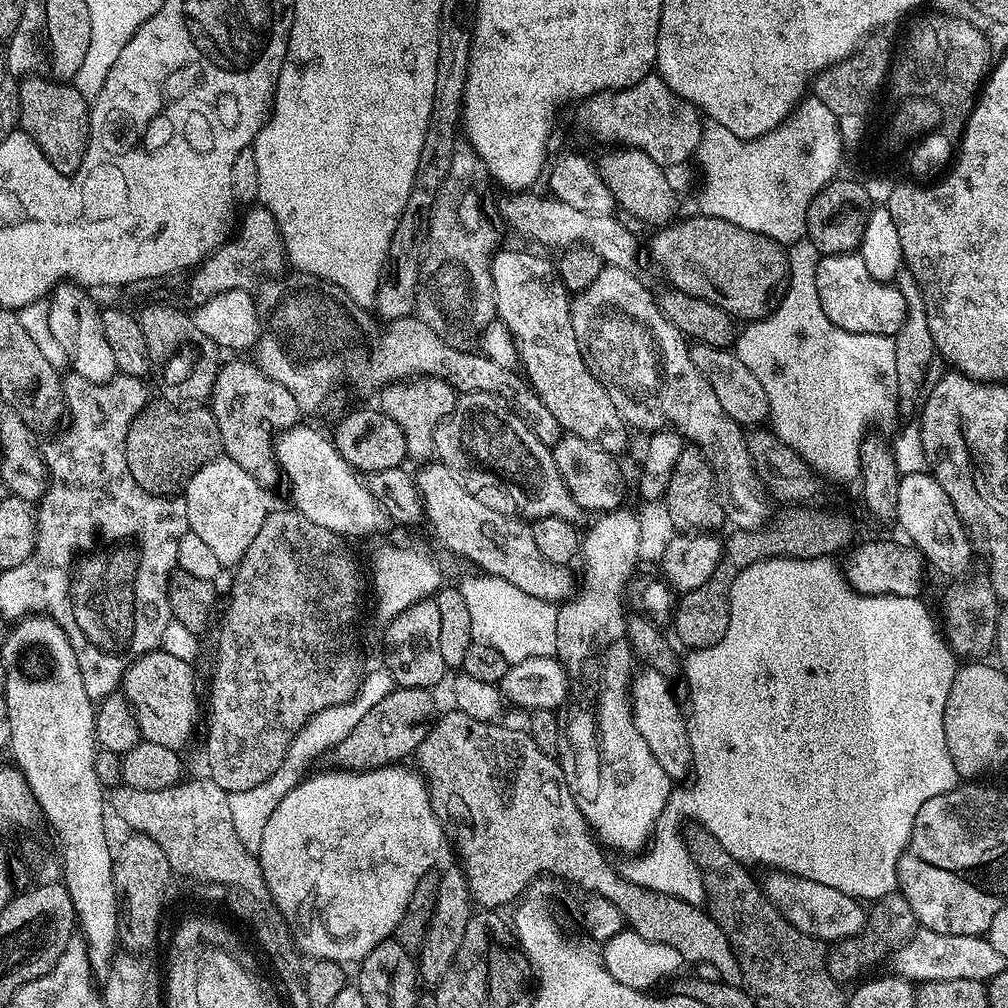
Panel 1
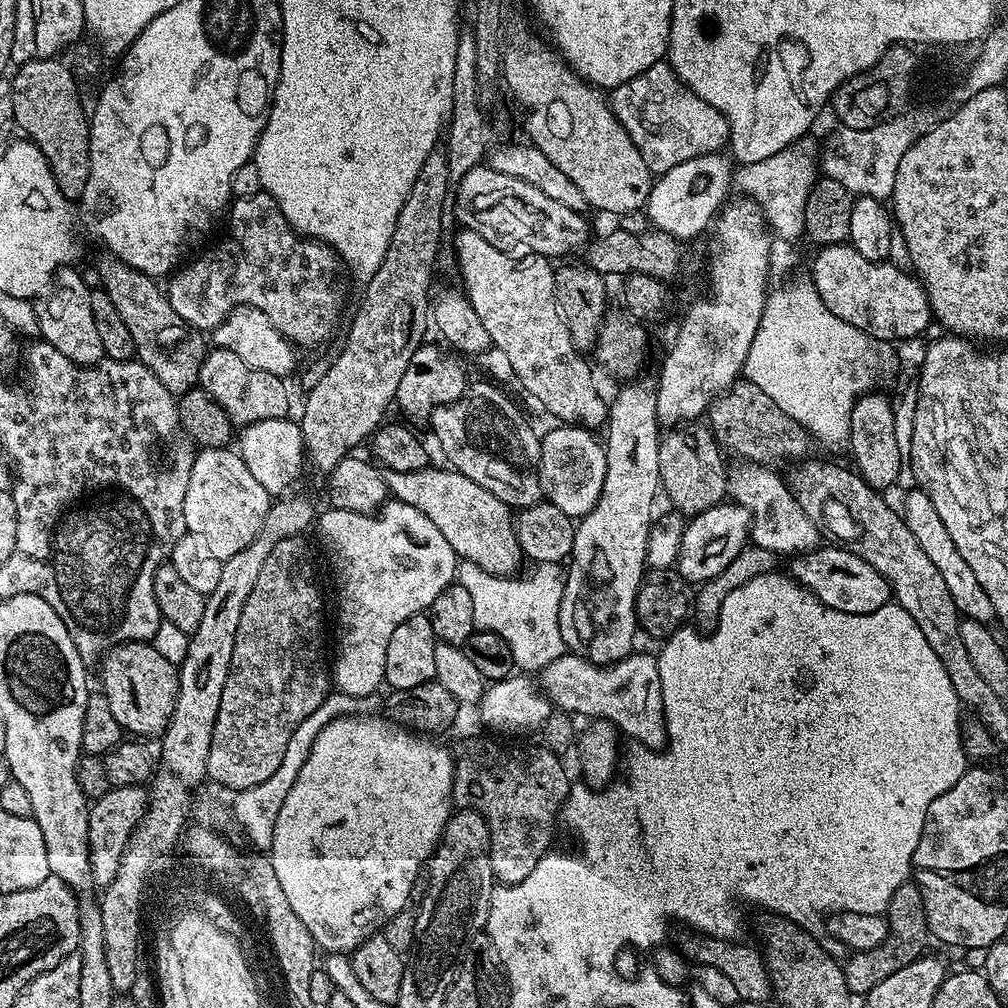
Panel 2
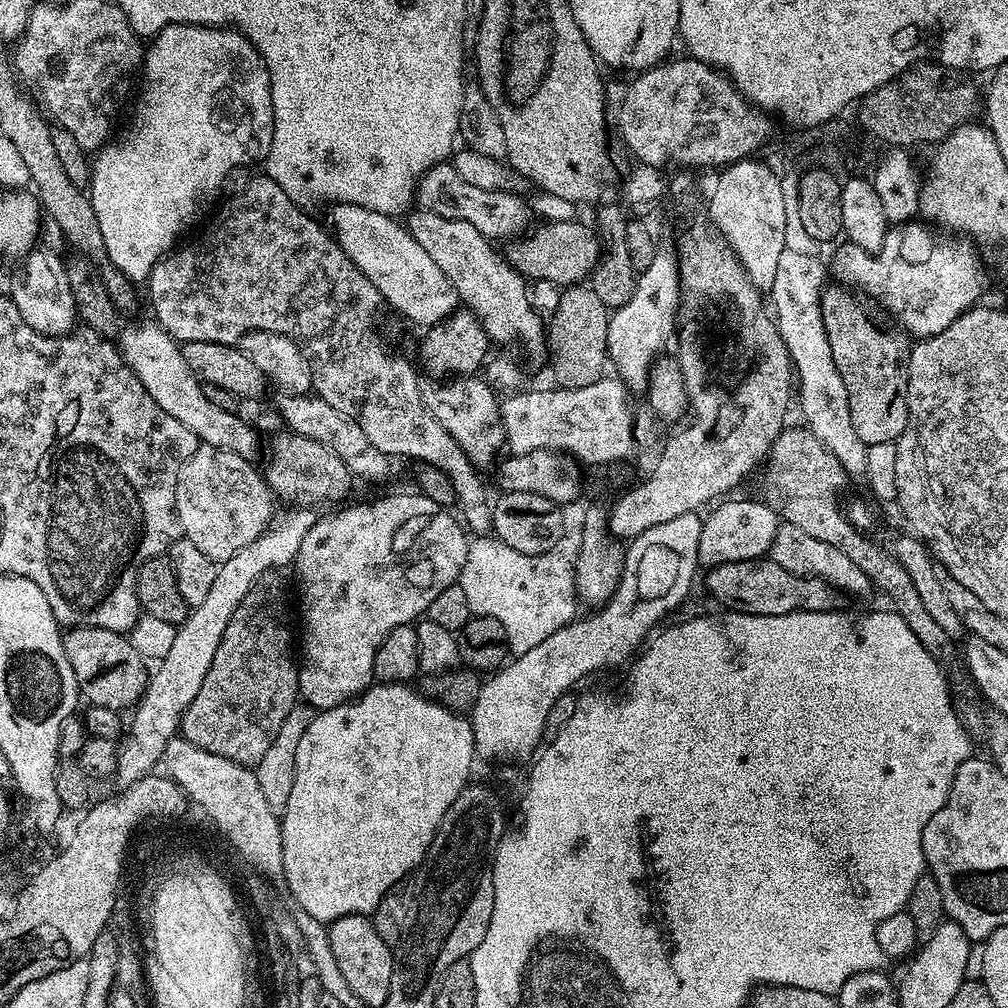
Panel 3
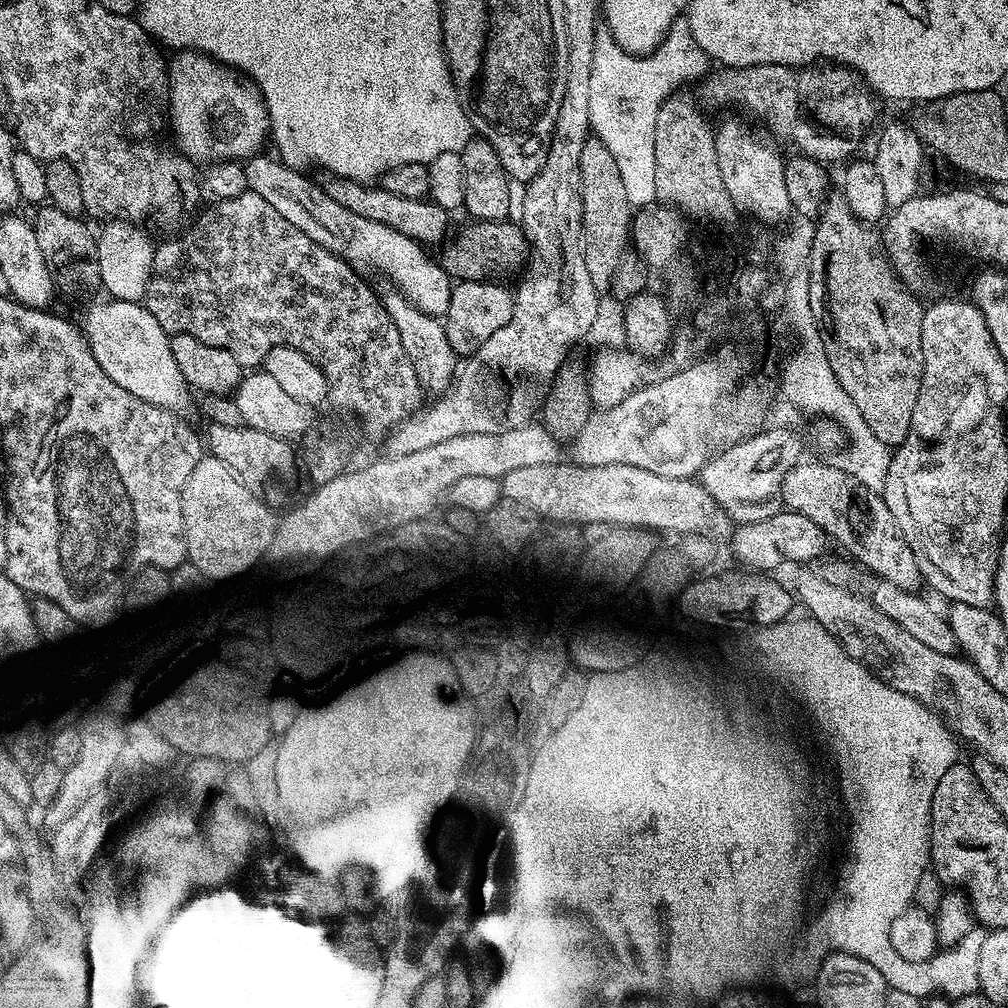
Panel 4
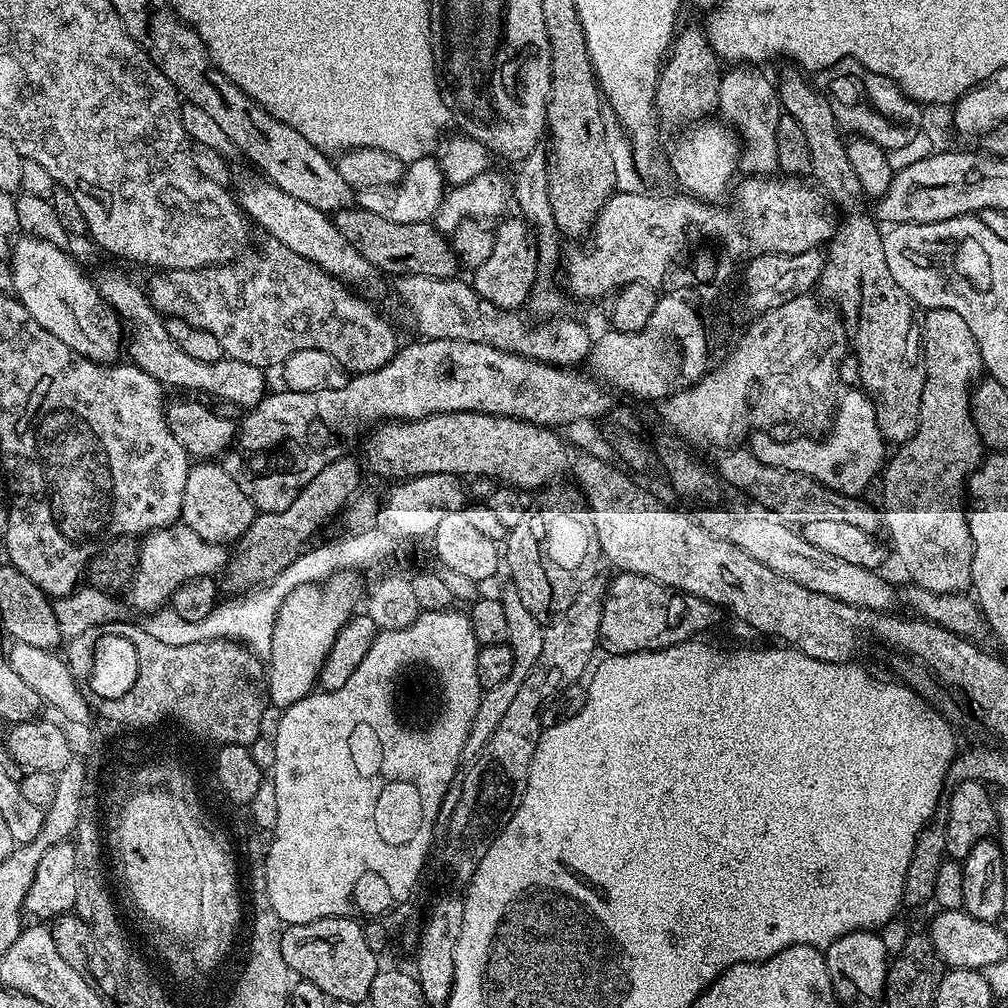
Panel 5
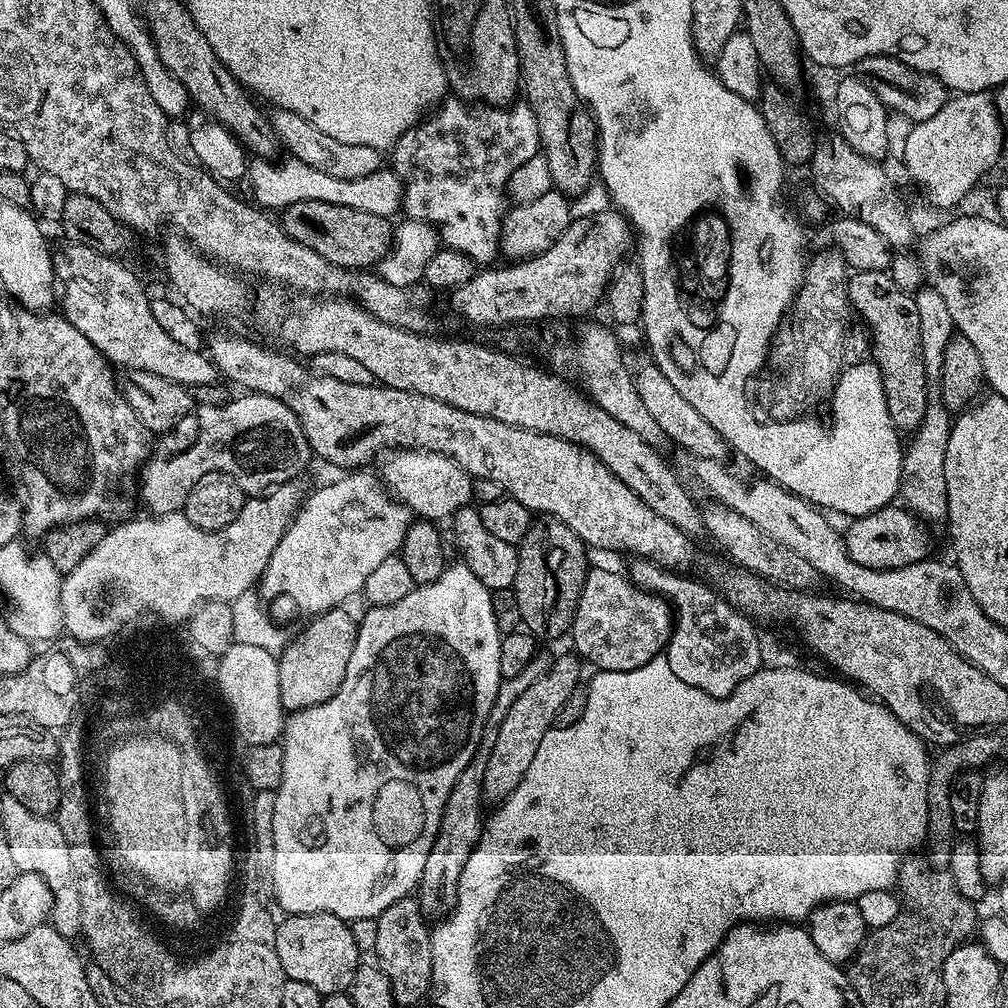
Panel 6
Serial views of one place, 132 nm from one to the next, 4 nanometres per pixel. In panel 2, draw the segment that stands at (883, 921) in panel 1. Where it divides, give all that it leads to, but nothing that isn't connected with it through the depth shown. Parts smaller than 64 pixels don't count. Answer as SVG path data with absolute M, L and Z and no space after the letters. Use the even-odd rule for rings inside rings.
M909 882L898 886L894 890L894 898L890 898L890 906L886 913L889 926L888 937L876 949L866 950L865 952L853 951L848 964L843 965L846 986L853 994L865 994L878 986L880 982L892 974L902 970L904 966L909 966L921 956L925 955L924 948L930 941L928 931L928 919L926 918L926 906L920 893L920 887L915 882Z

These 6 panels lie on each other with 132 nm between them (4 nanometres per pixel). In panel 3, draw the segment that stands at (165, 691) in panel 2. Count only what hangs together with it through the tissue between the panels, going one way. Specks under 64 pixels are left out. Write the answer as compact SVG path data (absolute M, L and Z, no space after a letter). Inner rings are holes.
M68 628L63 633L63 637L66 658L70 658L70 666L74 666L74 678L80 687L81 697L89 705L125 710L124 708L129 707L128 709L131 709L139 704L148 686L150 672L149 669L144 669L146 661L144 657L138 654L138 650L127 635L101 628Z

